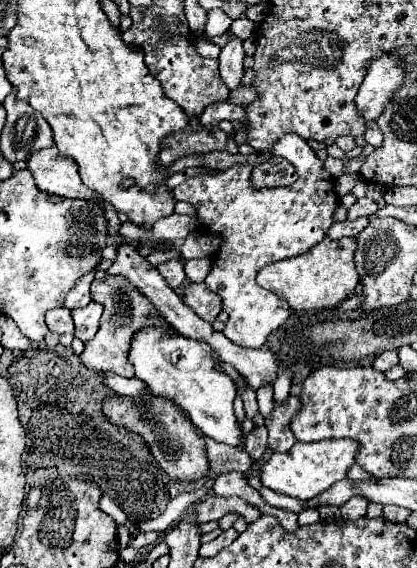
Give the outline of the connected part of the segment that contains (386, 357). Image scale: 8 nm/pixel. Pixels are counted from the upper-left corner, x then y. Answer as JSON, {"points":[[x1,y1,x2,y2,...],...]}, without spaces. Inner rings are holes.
{"points":[[388,350,388,352,382,352,376,360,374,360,374,368,380,370,380,372,386,372,390,370,392,366,398,364,398,350]]}

